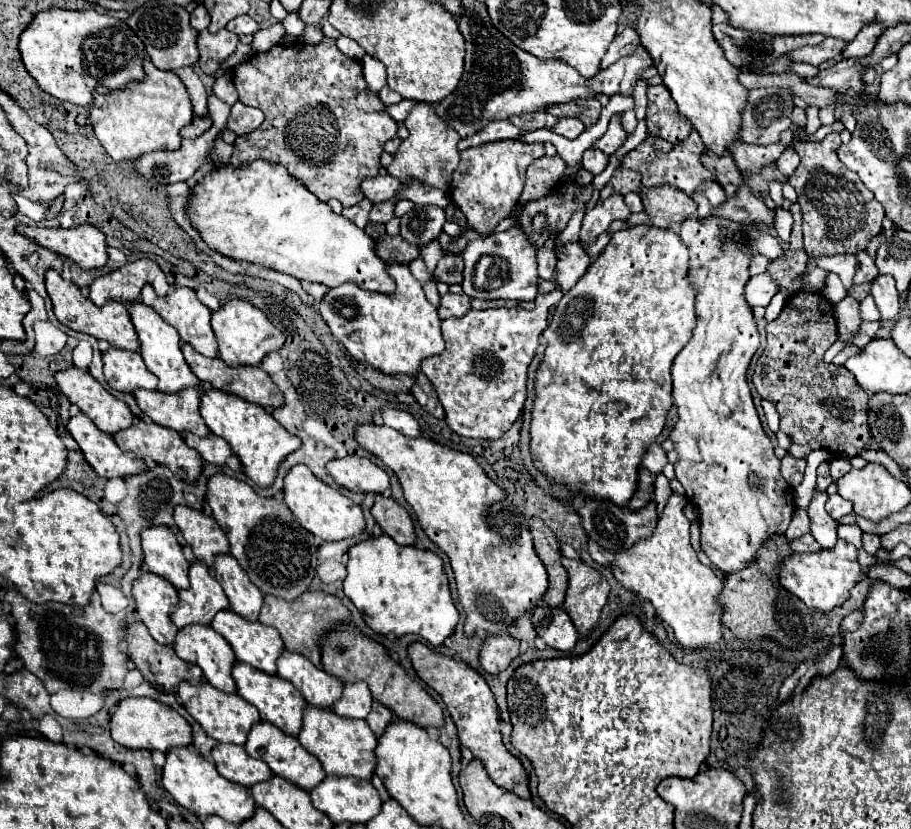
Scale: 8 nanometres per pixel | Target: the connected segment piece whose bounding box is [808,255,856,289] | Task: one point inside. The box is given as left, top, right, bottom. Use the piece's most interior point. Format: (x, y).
(844, 266)

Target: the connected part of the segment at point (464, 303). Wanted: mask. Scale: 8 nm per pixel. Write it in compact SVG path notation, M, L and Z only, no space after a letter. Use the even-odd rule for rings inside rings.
M446 293L440 297L440 307L438 307L438 317L448 319L448 317L462 317L470 309L470 299L460 293Z

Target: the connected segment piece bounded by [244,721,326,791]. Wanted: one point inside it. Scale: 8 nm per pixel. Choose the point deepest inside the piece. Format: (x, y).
(282, 753)

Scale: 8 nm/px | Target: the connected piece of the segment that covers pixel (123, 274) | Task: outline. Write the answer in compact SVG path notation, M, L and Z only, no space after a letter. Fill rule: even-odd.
M138 259L104 277L94 279L94 283L88 289L88 295L98 307L102 307L108 301L130 303L138 299L146 283L150 283L160 297L168 293L168 283L162 269L152 259Z

